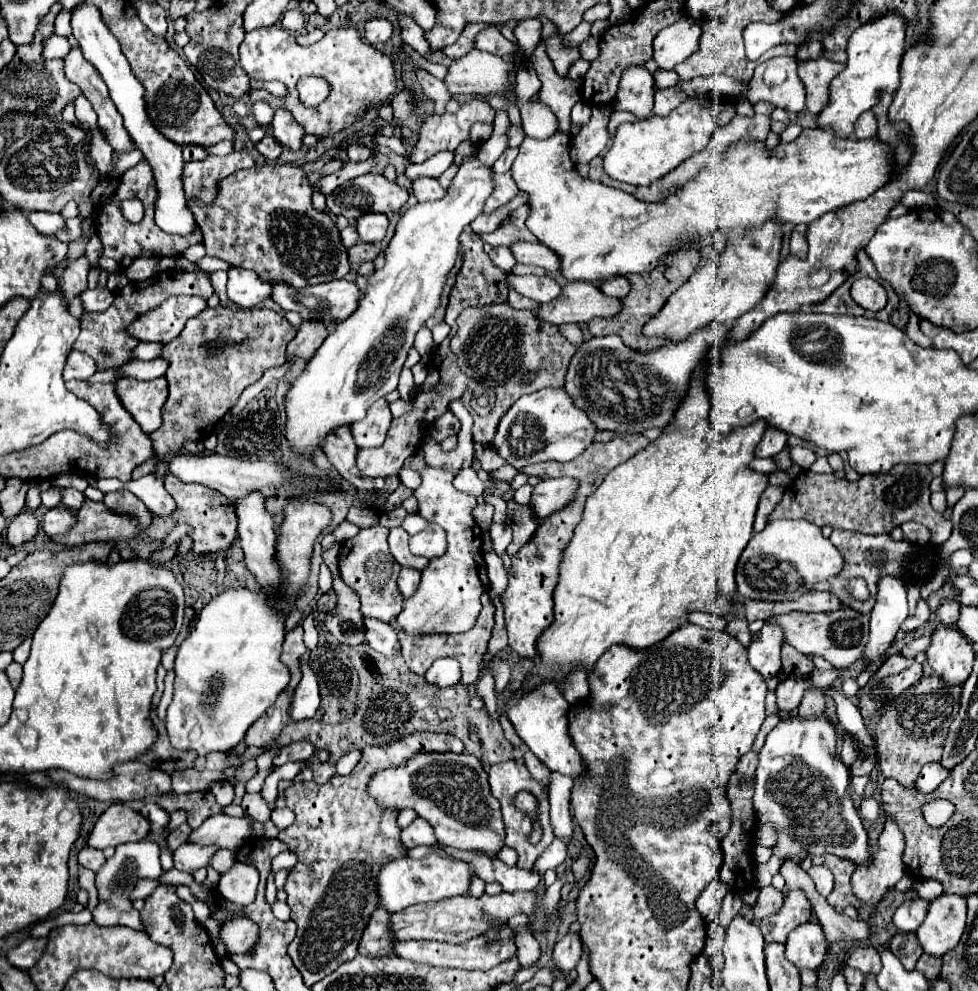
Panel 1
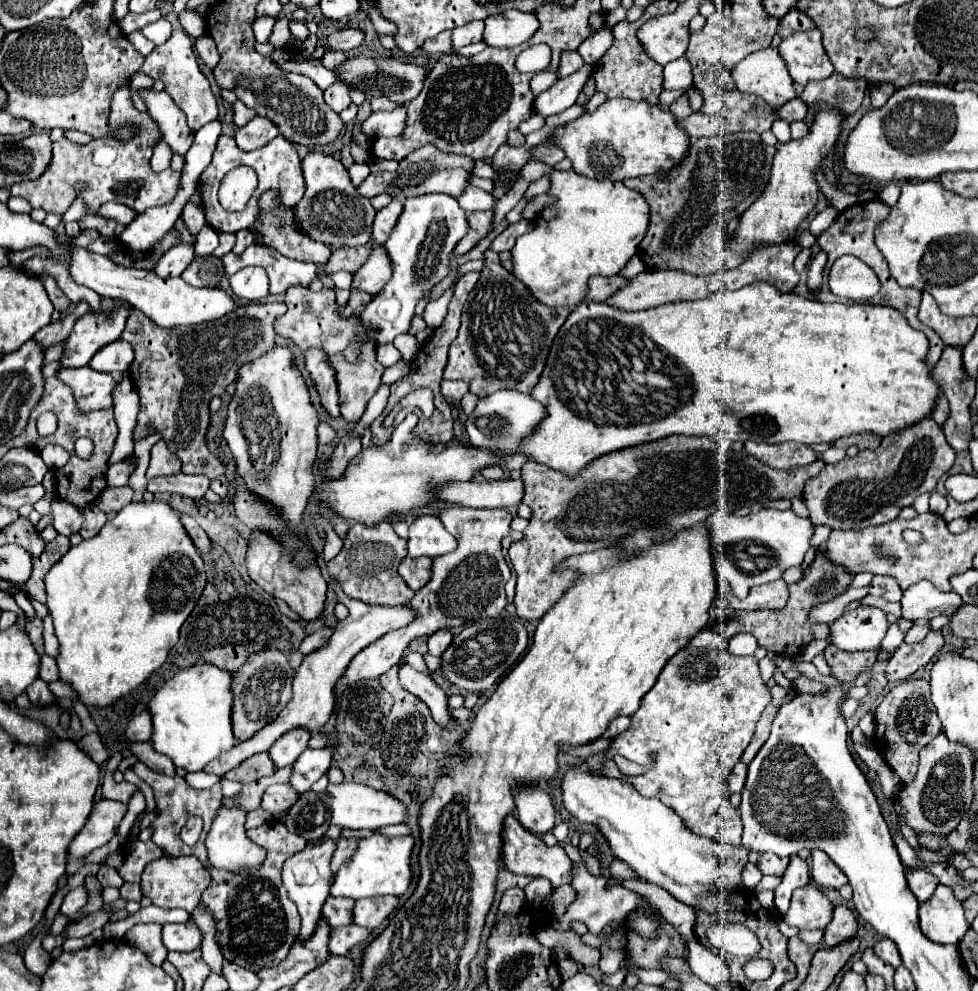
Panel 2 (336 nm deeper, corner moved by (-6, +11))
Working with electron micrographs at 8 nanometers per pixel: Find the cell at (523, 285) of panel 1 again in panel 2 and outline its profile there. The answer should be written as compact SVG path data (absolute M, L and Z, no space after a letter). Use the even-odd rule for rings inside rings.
M613 275L613 277L591 277L589 279L589 301L607 301L615 291L625 287L629 283L627 277Z

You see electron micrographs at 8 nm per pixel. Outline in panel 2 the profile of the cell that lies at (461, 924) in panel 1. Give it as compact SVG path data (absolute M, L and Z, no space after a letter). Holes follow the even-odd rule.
M393 895L359 899L355 901L355 907L353 907L353 923L367 929L379 927L391 913L395 913L397 907L399 907L399 901Z

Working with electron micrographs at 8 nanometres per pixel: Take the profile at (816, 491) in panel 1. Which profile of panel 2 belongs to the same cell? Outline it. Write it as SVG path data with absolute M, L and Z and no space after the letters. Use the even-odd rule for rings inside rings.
M927 417L927 421L919 421L919 425L911 429L903 429L903 433L891 433L891 437L883 437L877 449L863 449L855 457L845 457L839 463L827 465L827 469L807 481L803 497L807 501L811 521L817 525L829 525L831 529L863 529L883 525L895 519L903 507L913 505L917 495L933 491L941 475L945 475L953 463L955 451L947 445L943 429L931 417Z

